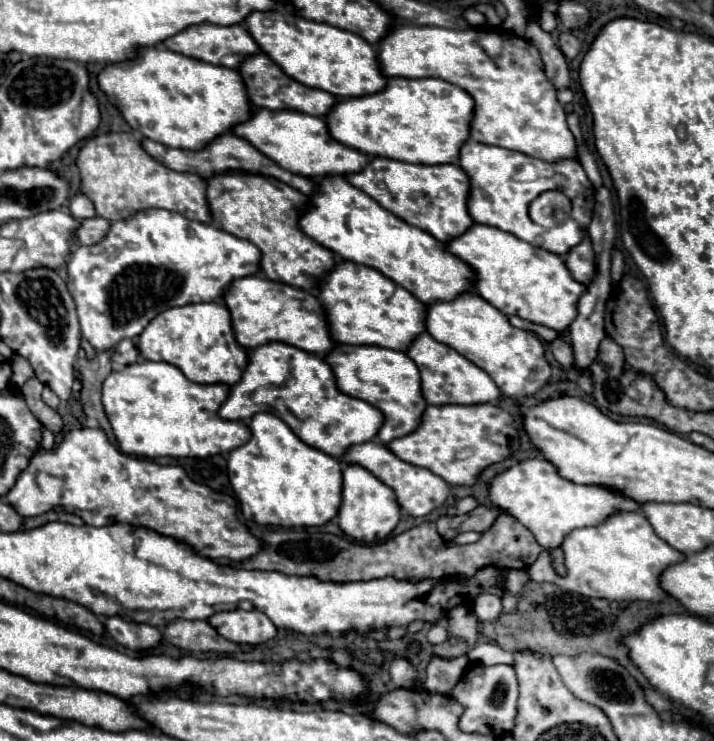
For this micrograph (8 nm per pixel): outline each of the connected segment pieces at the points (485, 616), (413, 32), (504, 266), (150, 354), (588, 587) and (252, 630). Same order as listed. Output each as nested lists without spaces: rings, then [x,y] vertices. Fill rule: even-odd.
[[[481,594],[473,604],[473,612],[481,622],[493,622],[497,616],[503,616],[501,600],[493,594]]]
[[[399,24],[391,28],[385,40],[381,40],[379,62],[385,76],[401,76],[401,78],[433,76],[467,90],[475,98],[471,138],[481,144],[493,144],[493,146],[517,150],[545,162],[567,160],[569,156],[577,158],[577,142],[567,126],[567,114],[557,100],[557,90],[545,76],[538,50],[523,37],[501,30],[492,30],[491,37],[487,35],[487,41],[475,42],[475,32],[471,30],[449,30],[449,28],[435,28],[435,26],[417,28],[417,26]]]
[[[473,224],[463,236],[447,244],[447,250],[465,260],[475,272],[475,292],[509,316],[565,330],[577,316],[577,302],[587,292],[577,284],[565,268],[565,260],[543,248],[535,248],[513,234],[501,232],[493,226]]]
[[[221,302],[187,304],[161,312],[137,338],[137,348],[145,360],[169,362],[197,384],[237,384],[247,356],[247,350],[235,340],[229,308]],[[233,350],[237,350],[237,360],[233,358]]]
[[[619,512],[609,516],[601,526],[577,528],[565,536],[561,548],[567,574],[559,576],[553,568],[553,560],[537,560],[527,568],[531,580],[553,582],[569,592],[605,600],[663,602],[667,592],[661,588],[661,572],[665,572],[669,564],[685,560],[685,554],[677,552],[673,546],[661,540],[649,520],[639,512]]]
[[[231,610],[209,618],[209,624],[237,644],[263,644],[277,634],[275,624],[259,610]]]

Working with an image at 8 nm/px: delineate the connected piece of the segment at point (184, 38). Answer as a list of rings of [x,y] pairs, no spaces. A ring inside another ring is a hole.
[[[199,24],[199,26],[189,26],[187,30],[175,34],[165,42],[165,48],[179,52],[183,56],[191,56],[209,64],[225,66],[225,68],[237,68],[245,56],[253,56],[255,52],[261,52],[259,44],[251,38],[249,30],[245,24],[235,24],[235,26],[215,26],[215,24]]]

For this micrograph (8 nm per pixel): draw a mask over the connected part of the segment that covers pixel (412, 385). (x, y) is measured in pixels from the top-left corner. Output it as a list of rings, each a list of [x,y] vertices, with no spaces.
[[[337,344],[325,360],[335,372],[337,386],[341,392],[365,400],[379,408],[385,414],[385,422],[379,430],[379,438],[383,444],[389,444],[395,438],[407,436],[417,428],[421,422],[421,416],[427,408],[427,402],[421,394],[421,374],[417,364],[399,350],[389,350],[381,346],[349,346],[349,344]]]

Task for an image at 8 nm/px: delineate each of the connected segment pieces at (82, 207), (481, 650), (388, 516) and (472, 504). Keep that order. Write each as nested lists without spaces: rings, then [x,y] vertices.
[[[77,194],[71,198],[71,214],[77,220],[85,220],[85,218],[93,218],[95,216],[95,206],[93,202],[85,196],[85,194]]]
[[[477,642],[467,656],[471,660],[483,662],[483,664],[513,664],[513,654],[511,652],[503,650],[497,644],[489,644],[489,642]]]
[[[347,464],[347,468],[343,470],[343,504],[337,516],[339,526],[347,536],[365,544],[373,544],[385,540],[395,530],[401,518],[401,506],[395,492],[377,476],[373,476],[367,468],[359,464]]]
[[[467,496],[467,498],[461,498],[457,506],[449,506],[449,514],[465,514],[465,512],[471,512],[473,508],[477,508],[479,502],[473,498],[473,496]]]

